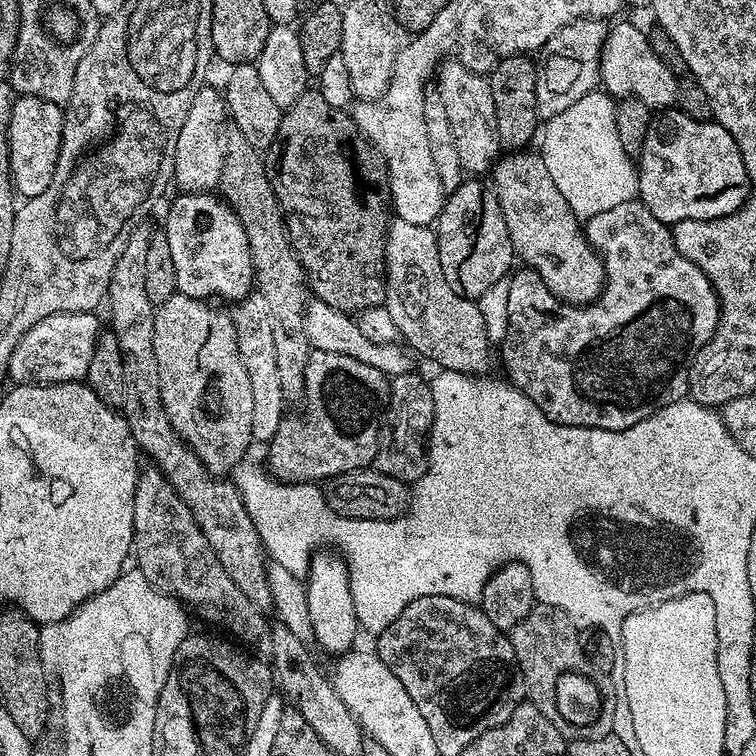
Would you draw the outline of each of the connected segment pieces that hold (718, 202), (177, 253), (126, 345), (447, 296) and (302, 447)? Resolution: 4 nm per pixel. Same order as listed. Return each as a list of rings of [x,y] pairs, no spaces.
[[[675,106],[653,115],[646,130],[646,142],[642,142],[638,157],[636,191],[638,199],[644,203],[646,210],[650,210],[650,214],[654,214],[654,218],[671,226],[686,220],[709,220],[732,214],[748,200],[749,184],[738,142],[734,142],[732,135],[715,120],[690,118],[690,114],[682,114]]]
[[[180,192],[177,197],[162,224],[178,277],[177,293],[195,300],[208,300],[212,296],[221,296],[229,302],[244,299],[253,291],[254,273],[250,242],[246,242],[242,222],[238,222],[232,207],[212,192]]]
[[[143,224],[131,232],[115,263],[106,297],[112,322],[110,330],[118,338],[122,371],[126,373],[126,398],[122,415],[130,426],[130,434],[134,434],[137,449],[152,459],[149,461],[163,472],[182,502],[190,506],[190,514],[194,514],[198,530],[206,534],[206,542],[210,542],[218,562],[222,562],[222,570],[230,574],[234,586],[238,586],[238,590],[250,598],[258,611],[267,613],[273,607],[268,577],[269,561],[258,530],[246,510],[244,499],[231,479],[214,475],[201,462],[196,451],[174,430],[170,414],[166,414],[166,406],[162,406],[158,358],[154,358],[156,306],[150,302],[146,291],[146,259],[153,233],[147,228]]]
[[[399,218],[389,223],[384,243],[384,279],[388,282],[384,304],[390,310],[390,318],[394,318],[394,326],[398,326],[403,343],[417,357],[433,360],[437,369],[446,372],[484,374],[489,371],[492,356],[494,360],[494,344],[488,340],[480,305],[450,290],[450,282],[446,282],[446,274],[442,274],[442,261],[438,258],[436,233],[431,227],[414,226],[414,222]]]
[[[309,351],[304,383],[304,416],[285,415],[278,434],[267,441],[266,468],[275,479],[290,484],[324,482],[343,472],[355,472],[375,461],[380,422],[388,402],[389,377],[374,366],[346,354]]]

